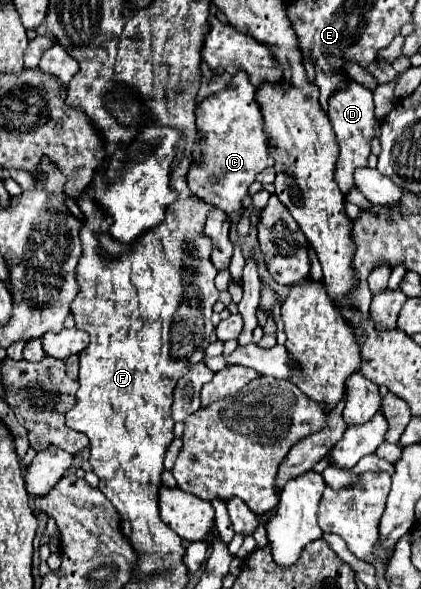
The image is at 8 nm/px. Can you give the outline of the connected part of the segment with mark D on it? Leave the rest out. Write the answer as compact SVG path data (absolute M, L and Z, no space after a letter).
M346 78L344 88L340 92L334 92L328 100L328 118L332 120L336 140L340 146L340 156L336 162L336 182L340 190L346 194L354 186L352 172L358 166L366 166L366 160L370 156L370 140L374 138L374 102L372 102L372 90L358 84L356 80Z

